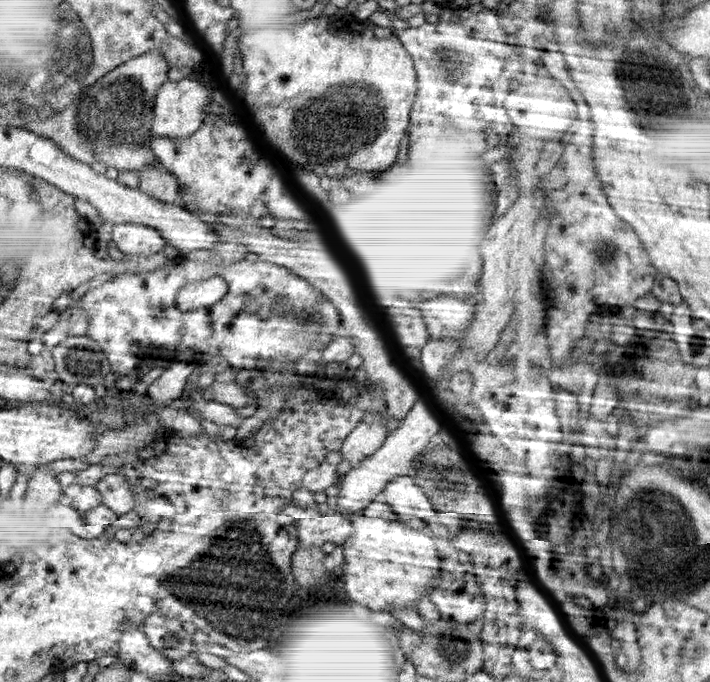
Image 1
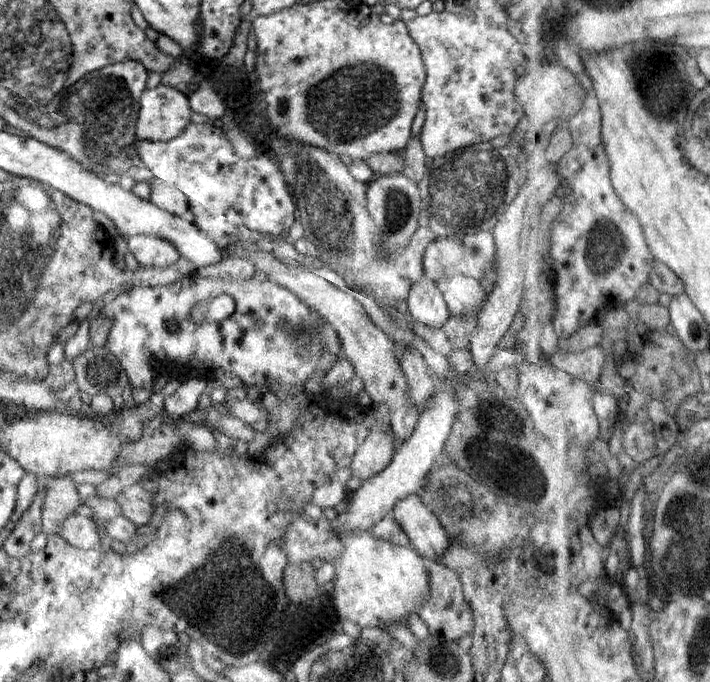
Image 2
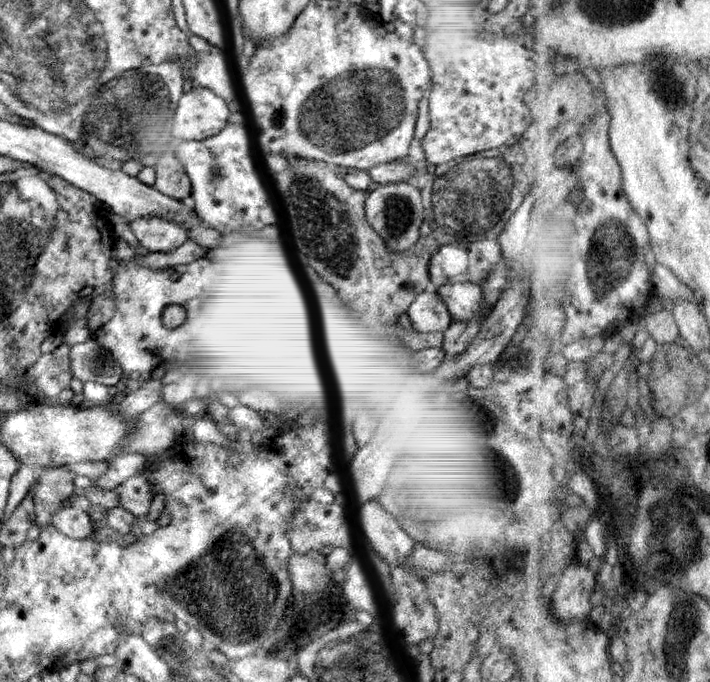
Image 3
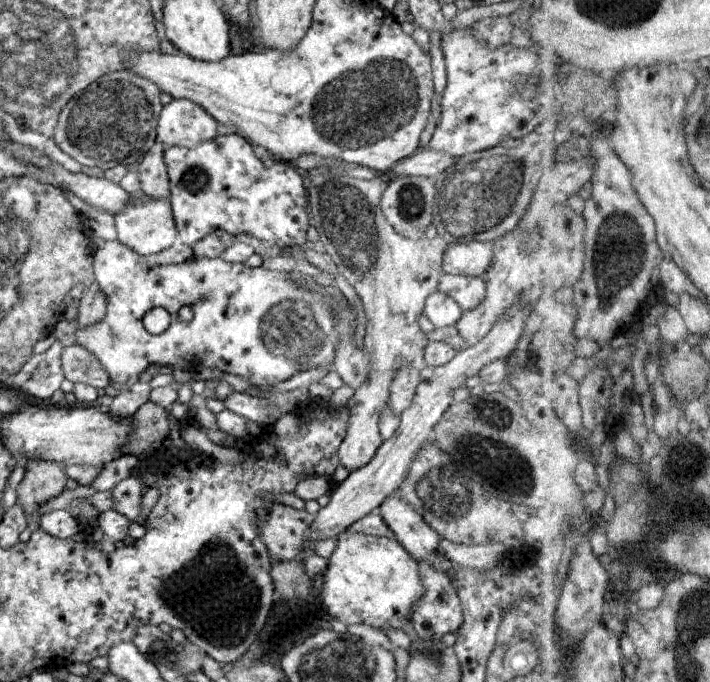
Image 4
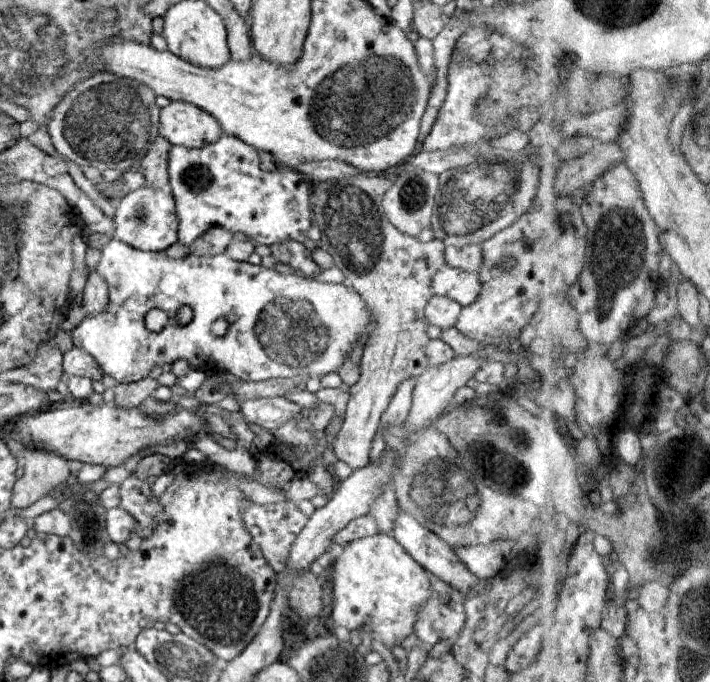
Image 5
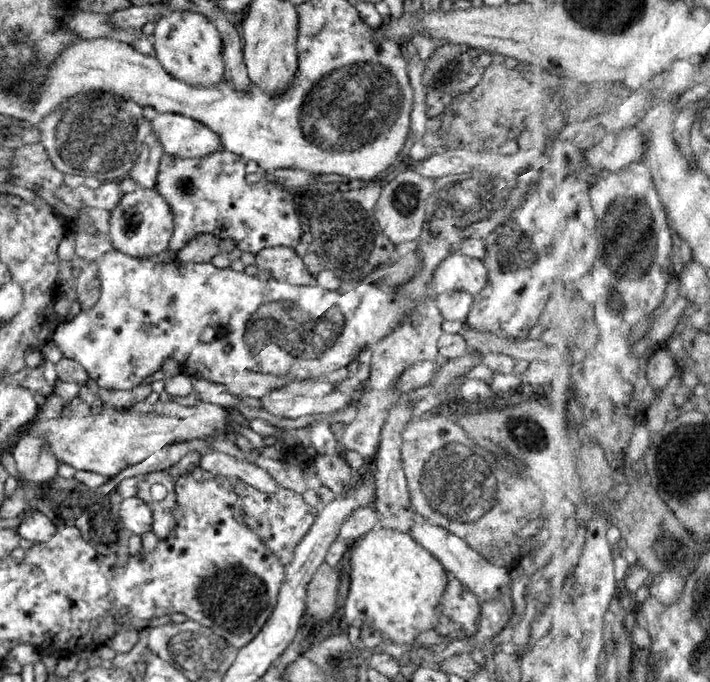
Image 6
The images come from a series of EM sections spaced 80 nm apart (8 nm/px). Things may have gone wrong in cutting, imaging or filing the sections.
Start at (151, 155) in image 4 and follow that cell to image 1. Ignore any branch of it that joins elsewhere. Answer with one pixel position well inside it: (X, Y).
(156, 181)

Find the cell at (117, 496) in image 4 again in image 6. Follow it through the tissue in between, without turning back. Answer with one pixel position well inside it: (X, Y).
(157, 489)

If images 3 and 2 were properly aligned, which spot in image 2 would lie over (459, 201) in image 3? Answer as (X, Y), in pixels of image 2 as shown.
(453, 192)

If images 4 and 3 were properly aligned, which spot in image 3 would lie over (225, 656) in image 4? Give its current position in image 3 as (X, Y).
(238, 652)

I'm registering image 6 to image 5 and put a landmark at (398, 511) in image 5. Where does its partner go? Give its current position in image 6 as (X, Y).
(408, 503)

